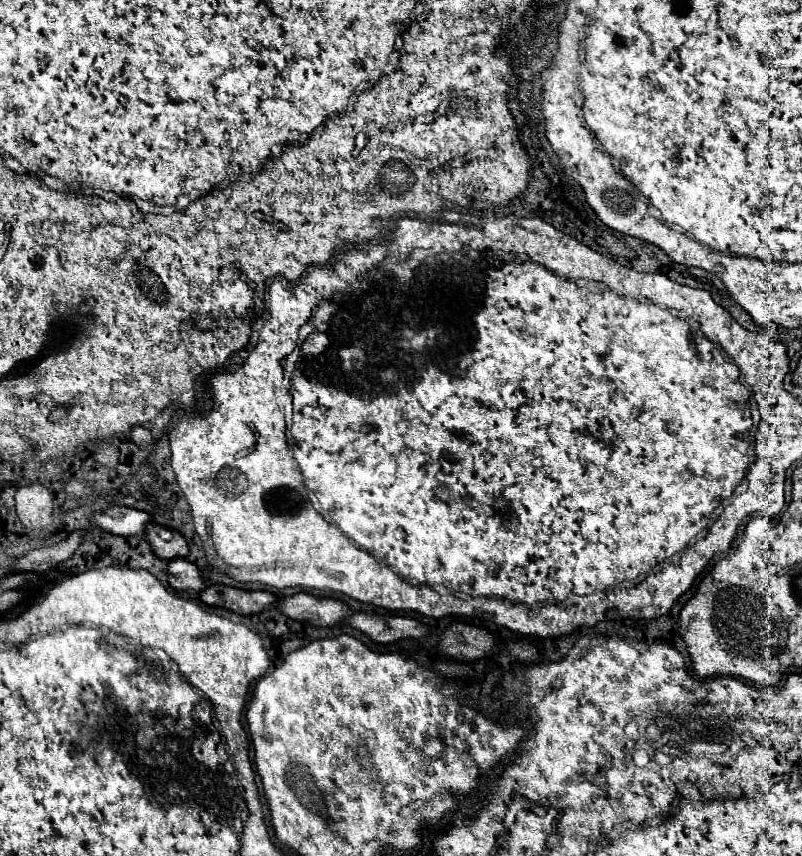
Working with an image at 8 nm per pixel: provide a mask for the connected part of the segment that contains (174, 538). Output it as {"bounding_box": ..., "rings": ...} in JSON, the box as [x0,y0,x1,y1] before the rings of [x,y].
{"bounding_box":[145,523,189,561],"rings":[[[149,523],[147,531],[145,531],[145,539],[151,543],[153,553],[167,561],[171,561],[175,557],[187,557],[187,553],[189,553],[189,545],[183,535],[171,531],[171,529],[165,529],[161,525],[155,525],[155,523]]]}

